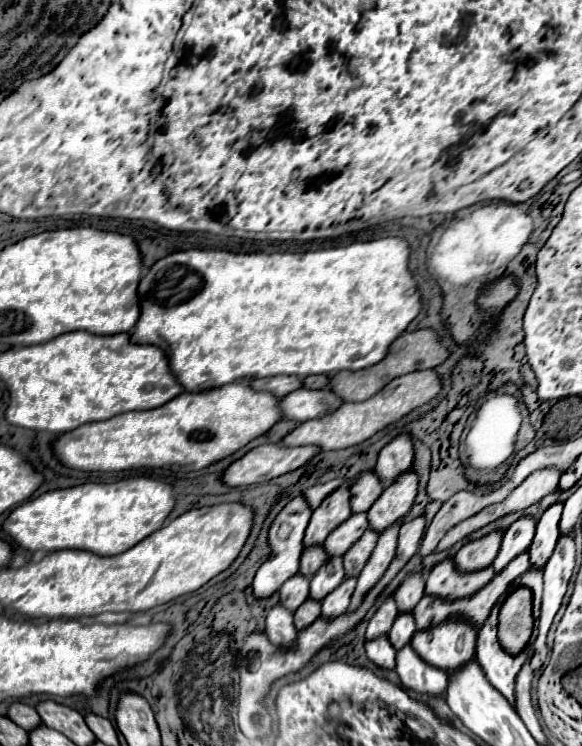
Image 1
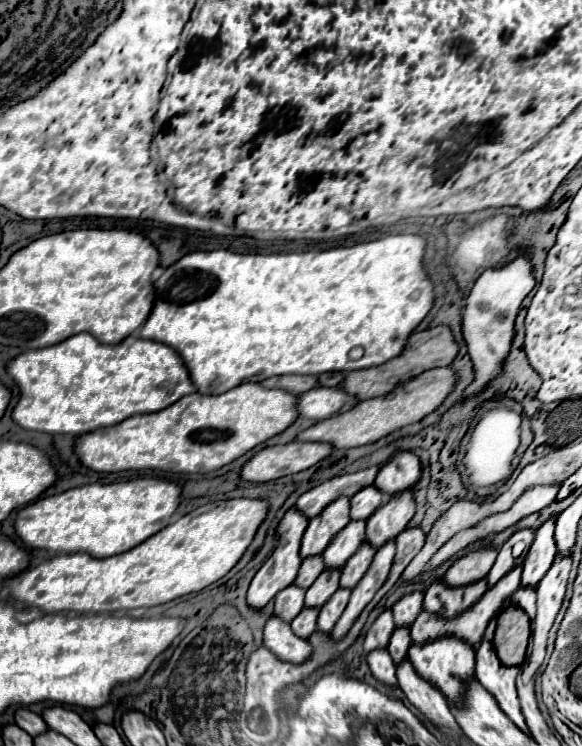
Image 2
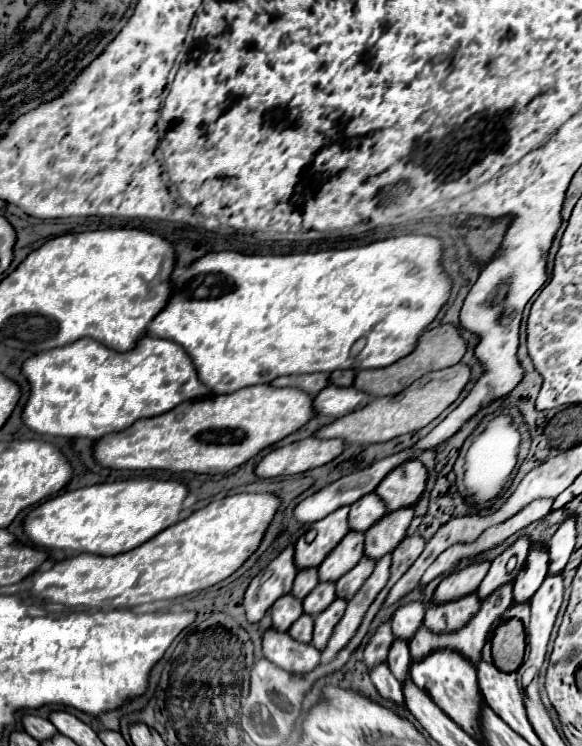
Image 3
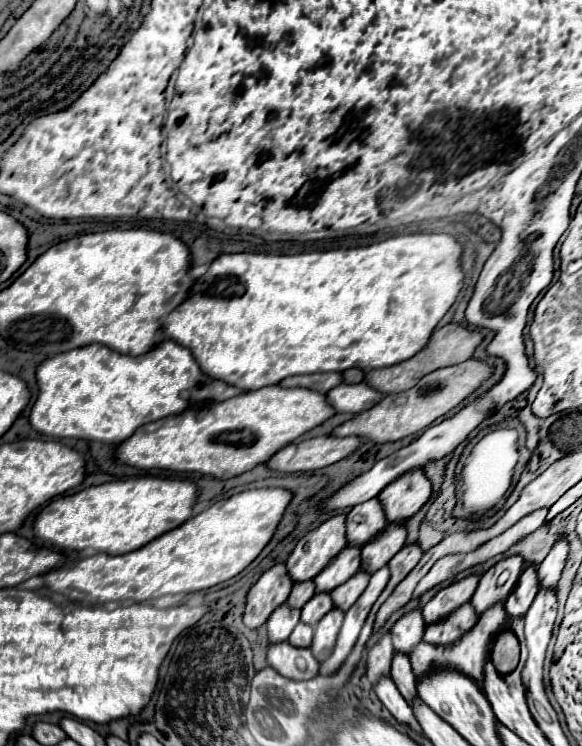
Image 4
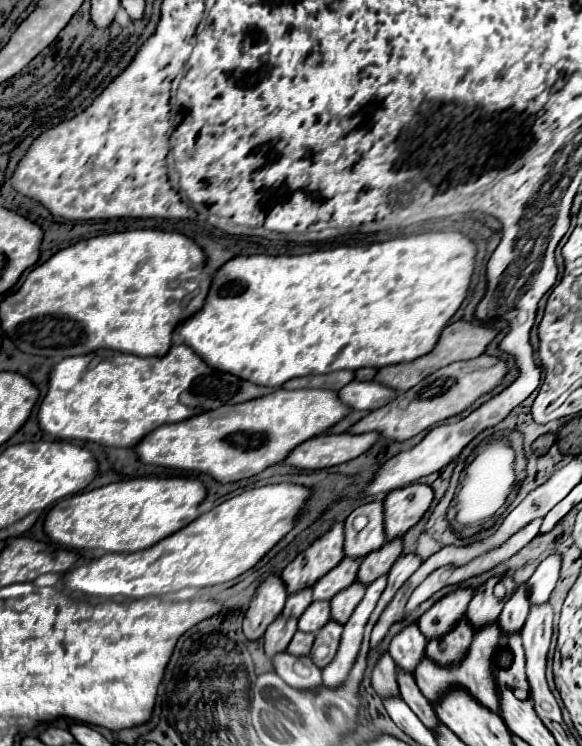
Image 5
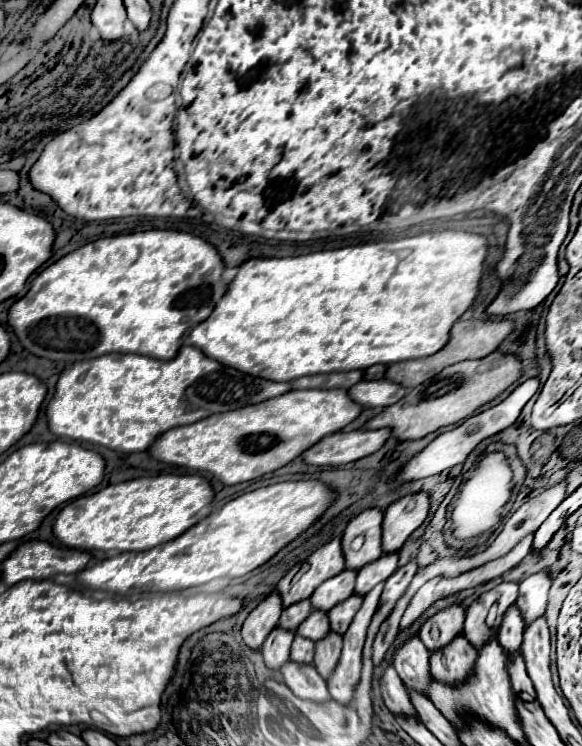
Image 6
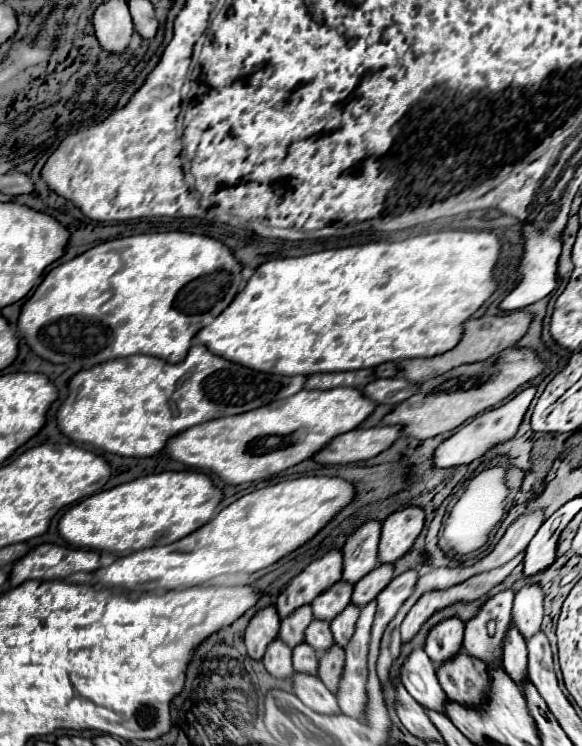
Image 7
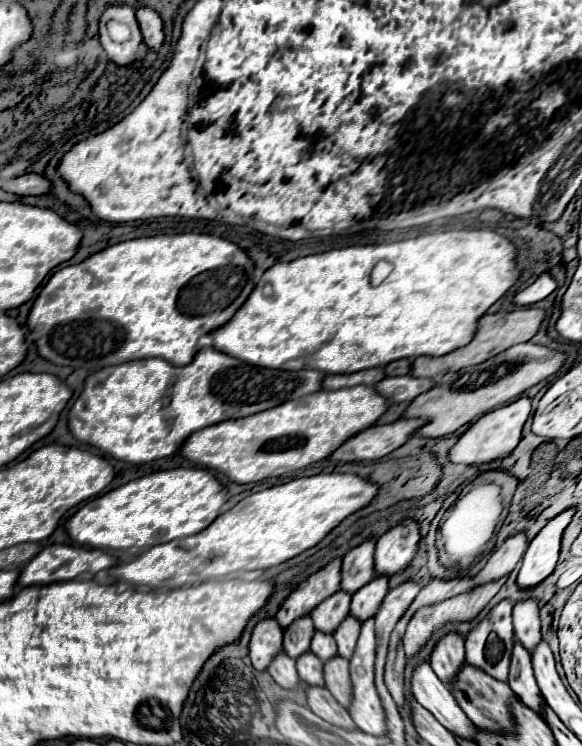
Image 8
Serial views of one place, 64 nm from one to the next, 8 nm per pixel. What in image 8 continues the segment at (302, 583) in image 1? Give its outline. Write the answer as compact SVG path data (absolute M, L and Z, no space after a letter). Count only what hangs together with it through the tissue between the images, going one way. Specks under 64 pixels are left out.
M280 650L268 664L268 674L282 686L282 688L296 688L298 686L298 672L294 666L294 660Z

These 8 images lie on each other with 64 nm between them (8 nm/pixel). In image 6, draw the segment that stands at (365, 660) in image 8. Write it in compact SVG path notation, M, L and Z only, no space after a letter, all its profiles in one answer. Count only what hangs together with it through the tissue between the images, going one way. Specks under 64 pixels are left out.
M380 582L366 594L360 610L356 612L354 620L350 622L350 626L344 634L344 648L342 648L340 660L326 680L330 696L342 704L348 704L354 696L354 686L360 678L362 646L364 646L364 638L366 638L366 628L372 620L372 614L378 608L382 588L384 588L384 582Z

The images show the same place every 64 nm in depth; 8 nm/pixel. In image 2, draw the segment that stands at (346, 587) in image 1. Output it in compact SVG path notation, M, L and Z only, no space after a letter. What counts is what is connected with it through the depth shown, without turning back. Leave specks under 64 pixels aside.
M338 588L334 596L320 608L320 616L318 616L320 632L330 632L334 628L334 624L338 622L338 618L342 616L348 604L348 598L350 598L350 588Z

